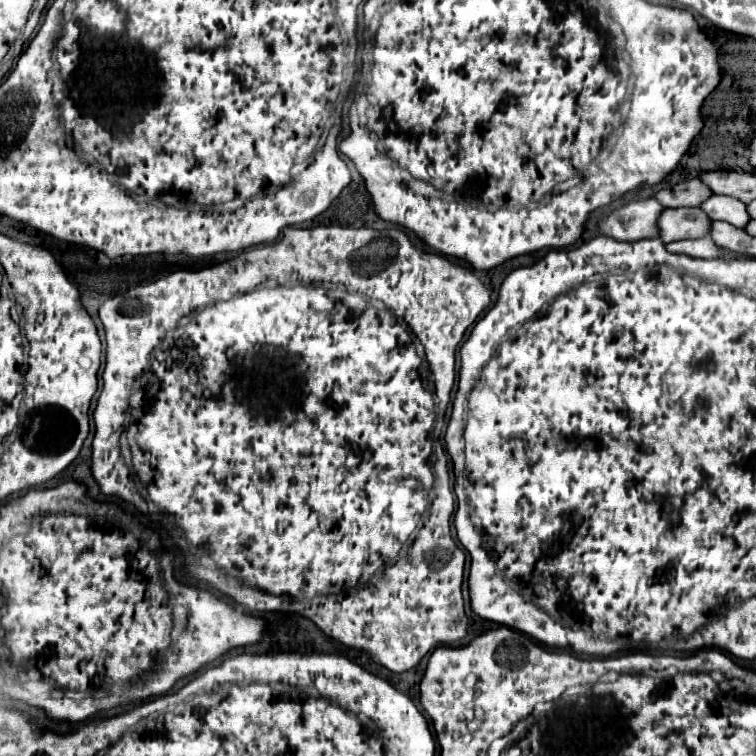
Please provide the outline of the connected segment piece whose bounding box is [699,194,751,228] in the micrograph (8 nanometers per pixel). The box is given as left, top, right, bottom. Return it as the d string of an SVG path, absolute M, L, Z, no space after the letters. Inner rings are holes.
M709 196L699 206L711 220L725 220L737 228L743 228L751 218L745 212L745 204L731 196Z

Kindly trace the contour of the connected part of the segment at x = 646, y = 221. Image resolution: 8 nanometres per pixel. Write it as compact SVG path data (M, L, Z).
M655 198L635 200L623 204L617 210L603 214L597 222L601 234L611 236L621 242L635 242L643 238L655 238L657 234L657 218L663 206Z

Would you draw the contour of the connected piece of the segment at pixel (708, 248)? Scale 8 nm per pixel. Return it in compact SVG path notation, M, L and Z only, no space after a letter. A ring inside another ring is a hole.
M709 236L695 238L695 240L679 240L679 242L669 242L667 244L669 252L675 254L687 254L691 258L711 258L711 256L727 256L719 246L709 240Z

